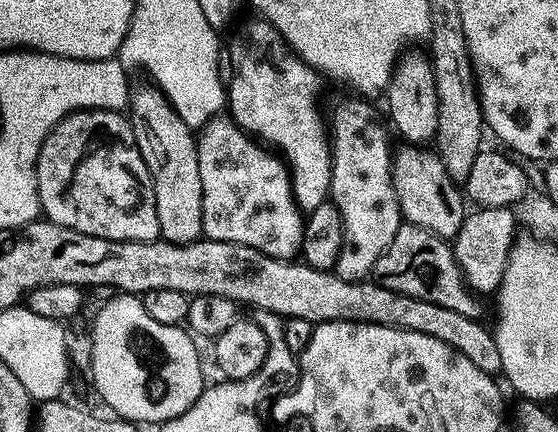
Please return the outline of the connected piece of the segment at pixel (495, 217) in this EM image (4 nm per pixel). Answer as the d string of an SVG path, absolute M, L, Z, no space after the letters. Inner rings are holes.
M482 208L473 213L472 217L469 215L463 221L460 232L454 239L456 263L473 293L496 294L504 283L508 262L513 255L512 239L516 236L516 230L518 231L517 213L512 208Z

